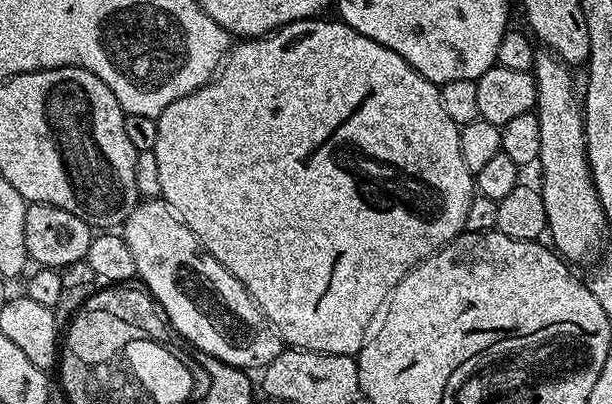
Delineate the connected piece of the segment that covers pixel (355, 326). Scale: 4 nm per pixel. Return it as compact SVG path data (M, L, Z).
M340 19L292 21L264 37L241 39L230 48L218 74L191 95L175 99L157 118L159 139L153 153L159 169L160 200L197 237L202 250L218 261L253 297L253 301L282 342L294 349L347 355L360 353L370 336L369 324L382 312L389 294L420 261L442 249L465 229L467 211L475 196L475 177L467 171L459 151L458 125L443 111L441 90L409 66L391 47L359 35Z

